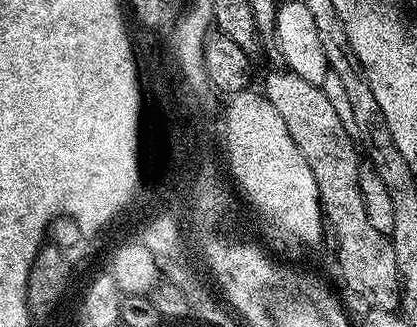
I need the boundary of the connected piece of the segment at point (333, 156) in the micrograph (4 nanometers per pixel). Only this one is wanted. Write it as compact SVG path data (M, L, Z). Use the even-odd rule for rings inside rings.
M278 69L271 70L264 76L261 93L269 100L269 104L273 104L273 108L277 108L281 120L285 120L285 128L289 128L289 136L293 136L293 144L301 148L301 156L305 156L305 164L309 164L313 172L313 180L317 180L323 220L329 231L329 238L335 241L335 258L339 261L339 274L343 277L344 284L357 297L364 298L368 302L366 304L368 307L398 311L401 306L401 283L397 256L393 252L390 237L377 232L377 228L373 228L373 223L369 221L369 216L365 216L365 200L361 196L359 183L361 154L349 133L348 123L341 116L337 116L333 104L329 104L329 96L325 96L325 92L320 87L309 84L309 80L301 80L301 76L297 76L292 70Z

